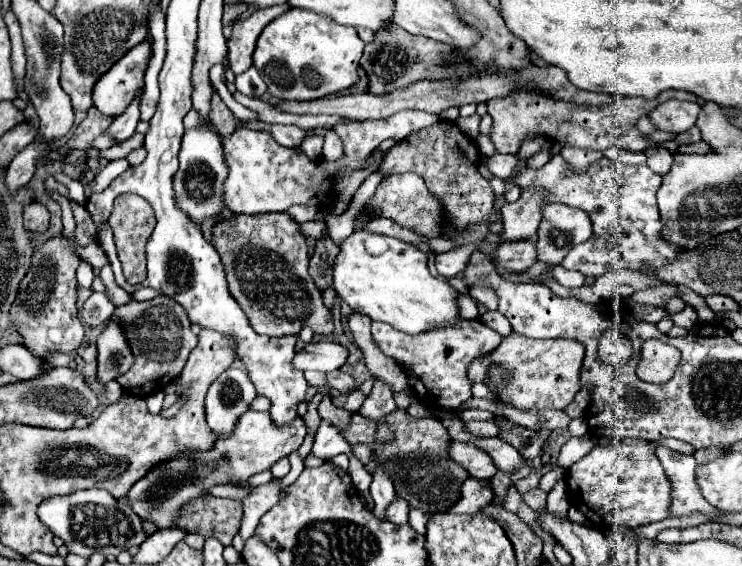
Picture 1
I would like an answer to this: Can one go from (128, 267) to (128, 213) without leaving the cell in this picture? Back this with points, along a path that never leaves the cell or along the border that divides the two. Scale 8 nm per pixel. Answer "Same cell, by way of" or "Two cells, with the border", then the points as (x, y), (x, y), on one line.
Same cell, by way of (124, 240)

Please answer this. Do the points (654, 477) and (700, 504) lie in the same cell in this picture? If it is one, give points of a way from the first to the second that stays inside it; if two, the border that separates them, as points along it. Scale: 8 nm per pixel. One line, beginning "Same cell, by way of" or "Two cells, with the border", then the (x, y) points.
Two cells, with the border (656, 448), (657, 458), (659, 458), (660, 463), (663, 465), (664, 471), (667, 473), (668, 479), (671, 481), (672, 504), (670, 517)

